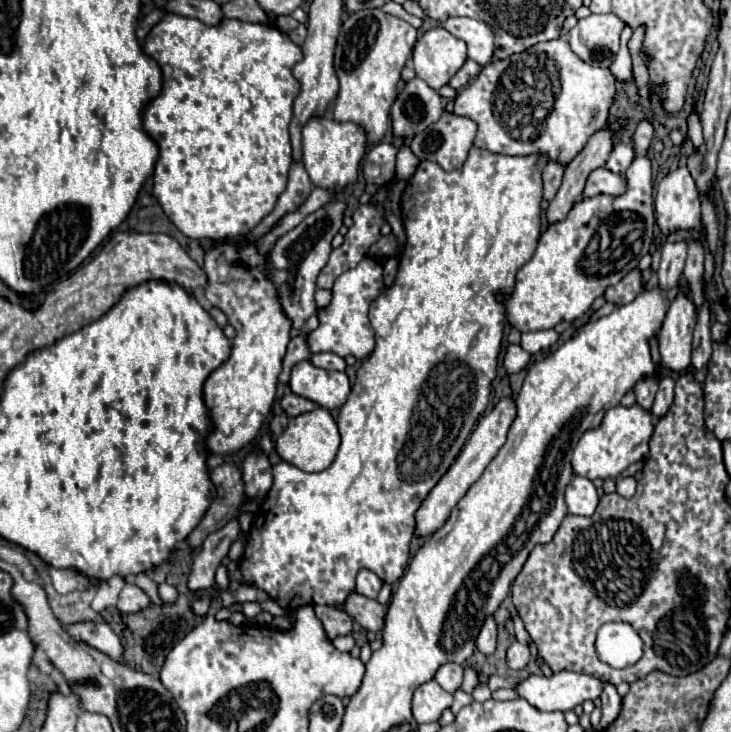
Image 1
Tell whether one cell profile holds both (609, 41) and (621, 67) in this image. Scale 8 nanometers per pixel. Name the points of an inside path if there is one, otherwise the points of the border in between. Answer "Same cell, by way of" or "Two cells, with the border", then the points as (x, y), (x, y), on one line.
Two cells, with the border (609, 68), (611, 66), (611, 63), (613, 63), (613, 61), (616, 59), (617, 53), (619, 52), (620, 36), (622, 35), (621, 33), (626, 26)

